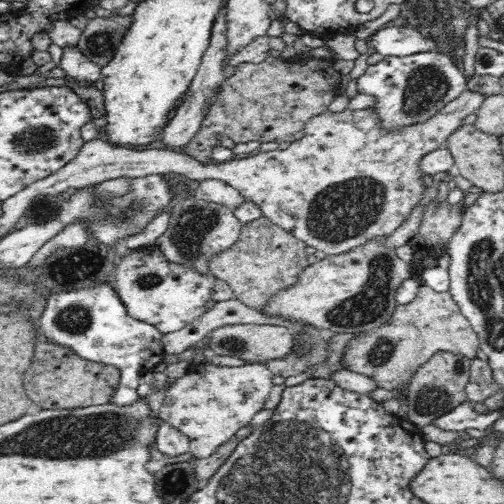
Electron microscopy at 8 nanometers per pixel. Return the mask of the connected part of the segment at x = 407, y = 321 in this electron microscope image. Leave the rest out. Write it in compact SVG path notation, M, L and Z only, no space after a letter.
M422 284L418 290L418 296L416 296L414 302L396 306L390 322L384 327L378 327L370 333L360 332L355 337L346 341L344 354L341 359L344 368L348 368L351 372L364 374L366 377L376 379L380 388L392 391L393 396L391 398L400 402L400 410L398 410L397 415L403 418L407 418L409 410L407 393L405 393L408 390L409 381L416 373L416 370L422 364L428 362L428 359L433 354L440 351L450 352L472 360L478 356L478 350L481 349L477 333L472 328L469 320L461 313L460 307L458 307L450 292L436 292L433 288Z

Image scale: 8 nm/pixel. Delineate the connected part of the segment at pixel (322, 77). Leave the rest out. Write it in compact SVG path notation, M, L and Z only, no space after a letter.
M268 55L262 62L240 63L235 73L227 78L215 96L210 111L202 121L200 130L182 146L182 150L192 159L204 164L215 164L213 150L219 144L218 136L226 136L235 144L256 140L262 142L292 142L303 137L305 124L316 114L329 110L331 102L340 94L340 75L333 67L333 59L313 57L307 64L294 59L274 58Z

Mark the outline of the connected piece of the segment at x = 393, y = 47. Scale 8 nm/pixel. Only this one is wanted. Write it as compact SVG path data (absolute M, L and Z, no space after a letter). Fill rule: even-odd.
M396 23L383 26L375 32L367 44L382 56L410 56L419 52L436 50L438 42L434 42L428 31L422 32L412 25L400 26Z

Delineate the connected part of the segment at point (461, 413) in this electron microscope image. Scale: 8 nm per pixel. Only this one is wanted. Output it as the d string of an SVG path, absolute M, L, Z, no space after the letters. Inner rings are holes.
M469 401L458 405L452 412L443 414L431 422L437 428L443 431L468 430L468 428L477 428L484 430L490 424L493 424L492 415L483 415L474 410Z

